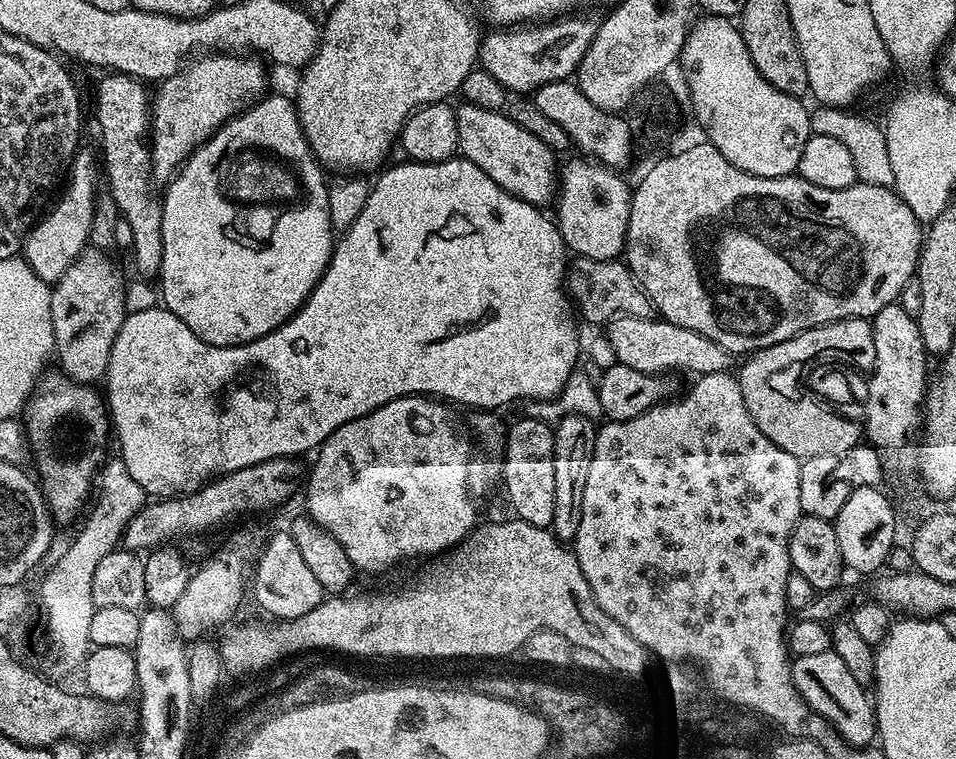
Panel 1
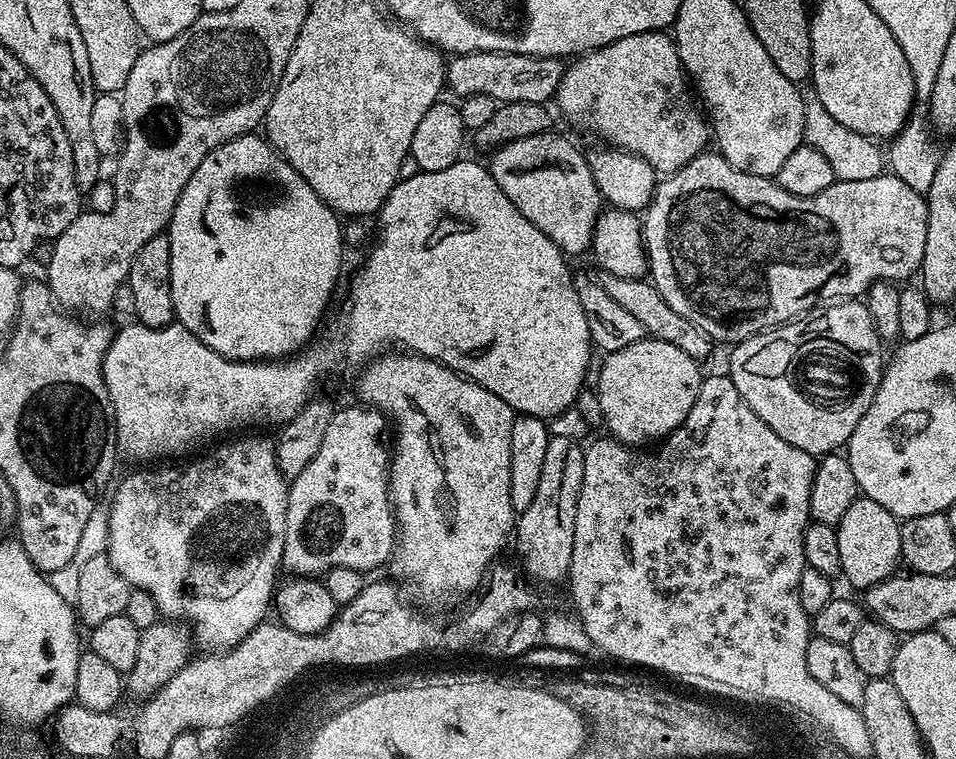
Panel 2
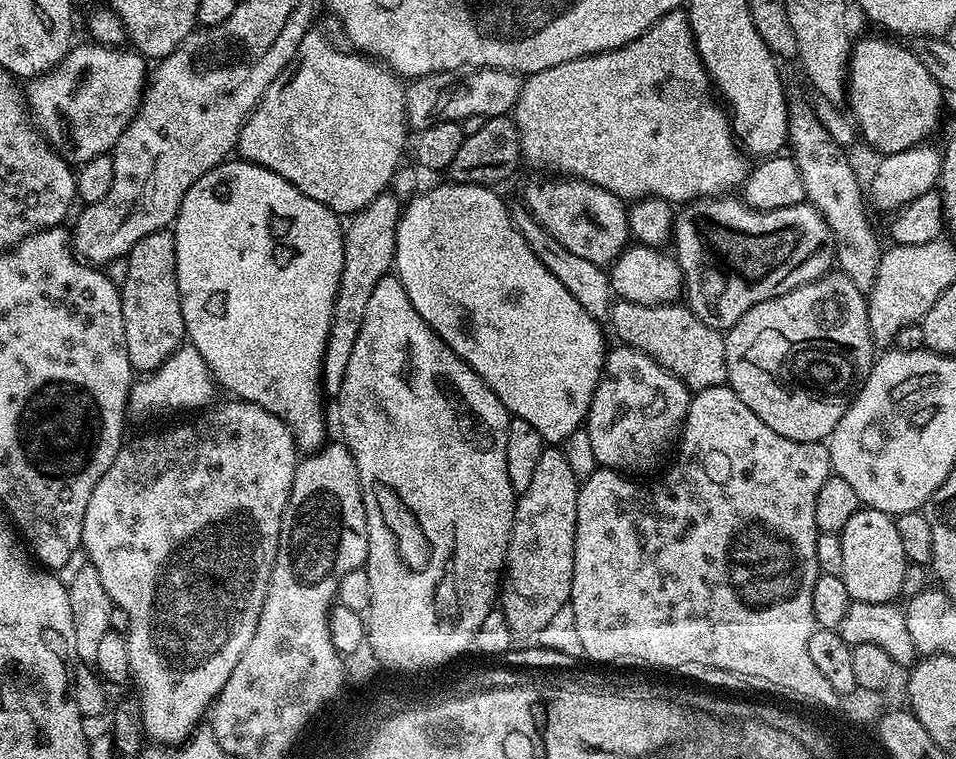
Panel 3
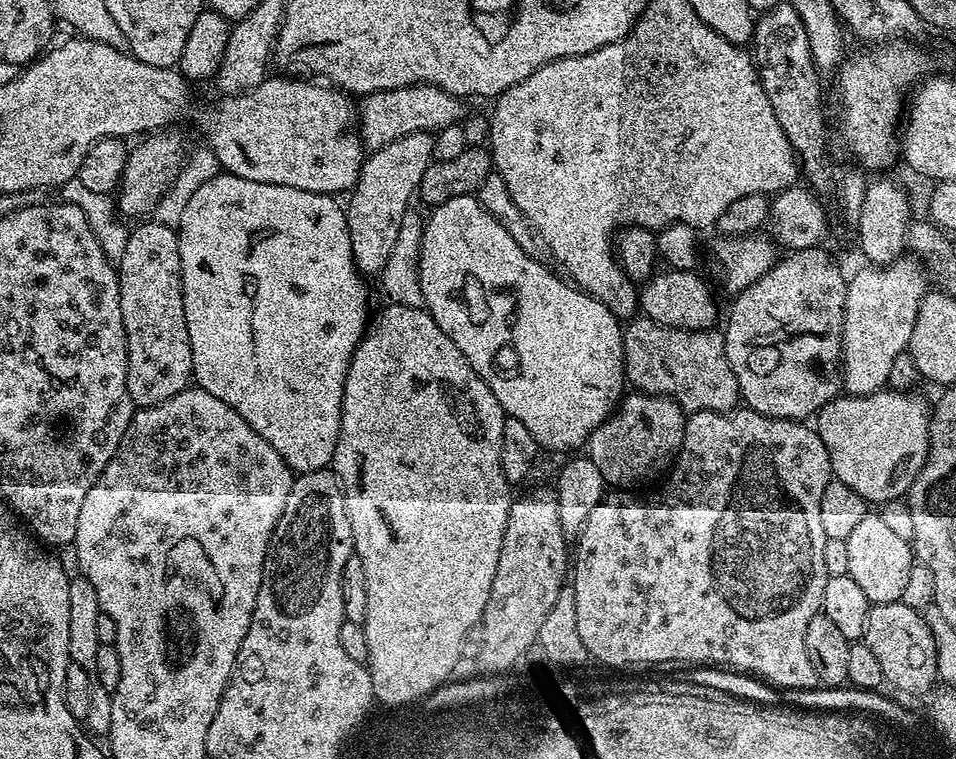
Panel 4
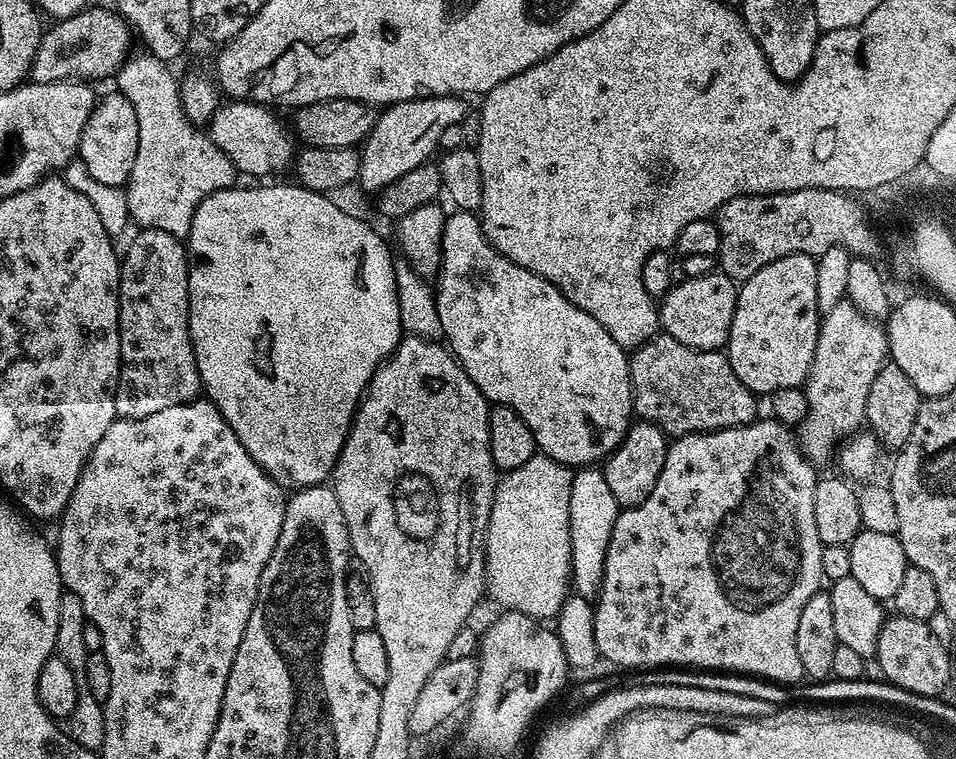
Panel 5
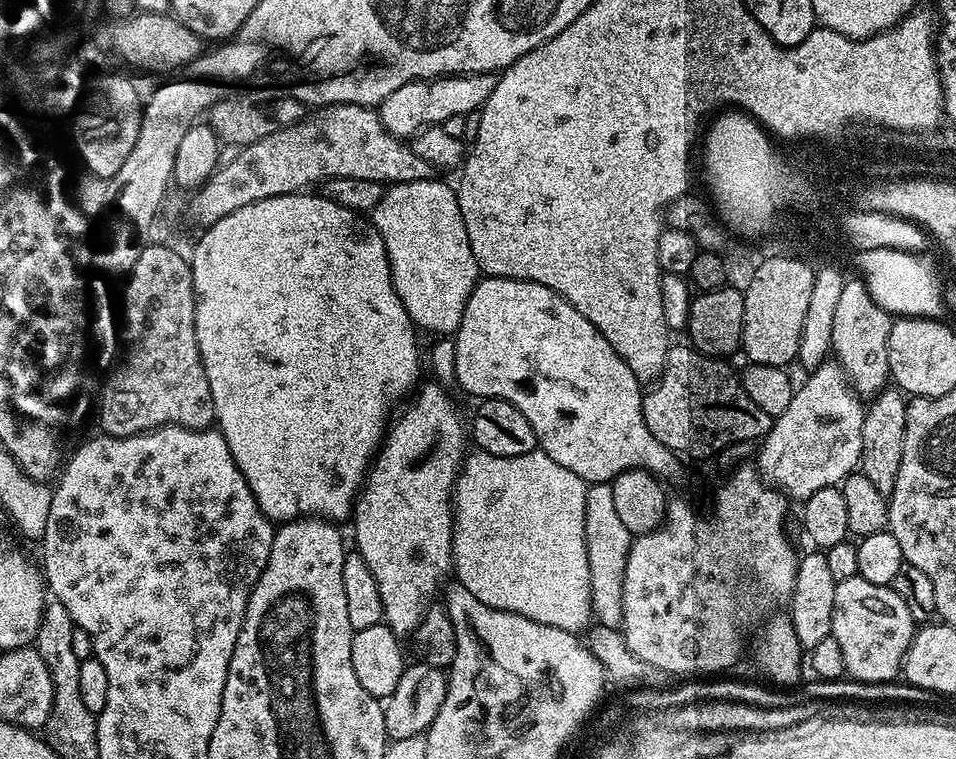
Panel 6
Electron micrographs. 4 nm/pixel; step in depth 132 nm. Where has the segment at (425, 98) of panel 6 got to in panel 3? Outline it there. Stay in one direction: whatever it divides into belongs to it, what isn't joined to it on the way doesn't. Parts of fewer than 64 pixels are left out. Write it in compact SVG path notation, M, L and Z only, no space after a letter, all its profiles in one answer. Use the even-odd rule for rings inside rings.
M390 192L378 195L370 205L356 212L346 226L343 248L343 270L339 278L339 288L332 307L330 334L327 336L326 350L323 354L321 389L330 396L340 392L346 374L350 353L354 350L358 333L365 318L371 291L378 279L387 275L395 263L397 222L402 211L401 203Z

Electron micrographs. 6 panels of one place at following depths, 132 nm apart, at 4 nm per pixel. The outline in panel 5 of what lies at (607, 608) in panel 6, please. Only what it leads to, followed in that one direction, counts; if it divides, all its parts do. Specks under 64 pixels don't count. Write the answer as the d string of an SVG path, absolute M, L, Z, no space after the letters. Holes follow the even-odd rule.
M584 466L573 475L570 486L570 558L572 559L572 583L575 595L595 601L600 595L602 574L606 566L606 546L610 546L610 534L614 522L622 511L620 503L610 491L603 471L596 466Z

